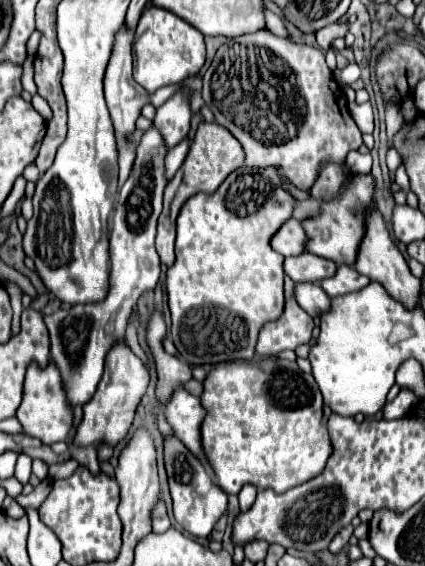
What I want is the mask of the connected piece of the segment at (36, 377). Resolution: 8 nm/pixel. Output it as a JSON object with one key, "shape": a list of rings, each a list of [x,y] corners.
{"shape":[[[50,360],[48,366],[44,366],[44,368],[34,364],[34,362],[28,366],[26,380],[24,380],[24,396],[22,396],[22,404],[16,412],[16,418],[20,420],[20,424],[22,424],[22,428],[28,436],[36,436],[38,440],[42,440],[43,444],[66,442],[72,457],[79,464],[88,466],[92,474],[100,472],[95,447],[80,448],[73,444],[76,434],[76,430],[74,430],[74,412],[72,412],[72,406],[66,400],[66,388],[62,384],[62,376],[58,372],[58,366],[54,366],[54,360]]]}

